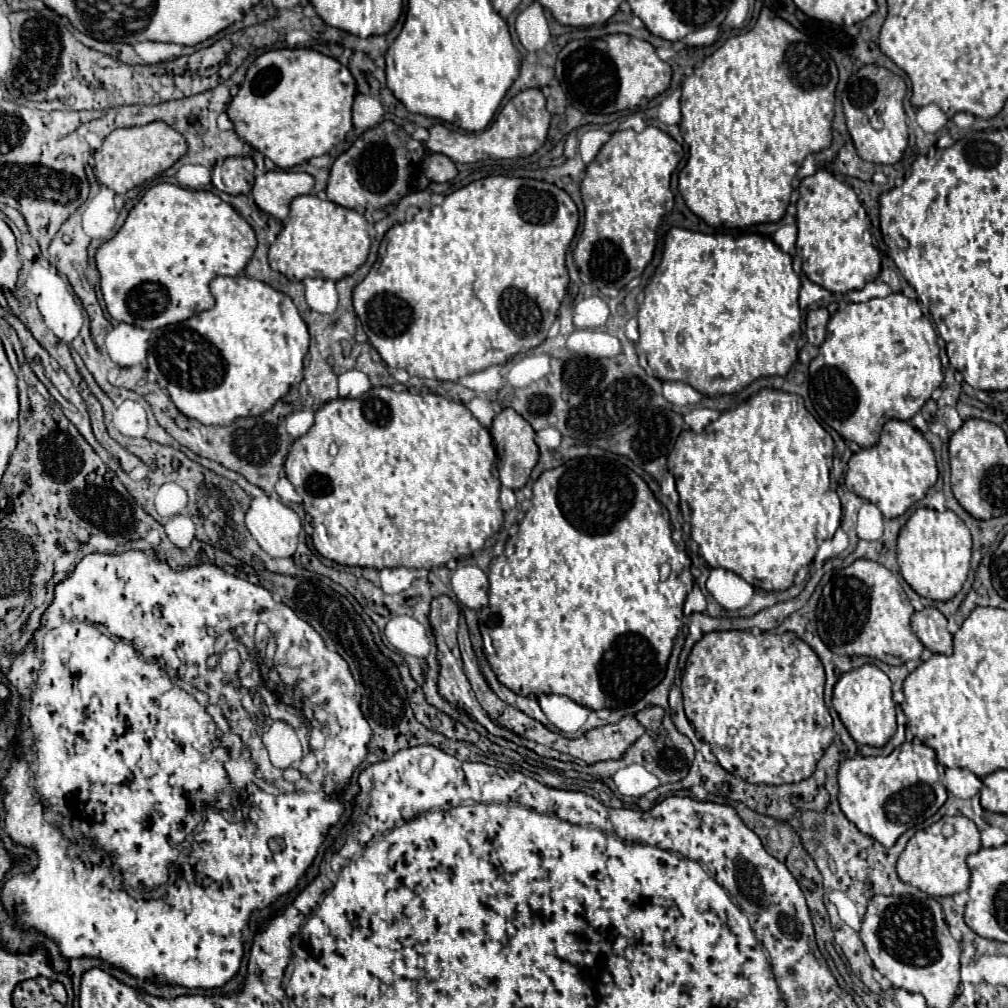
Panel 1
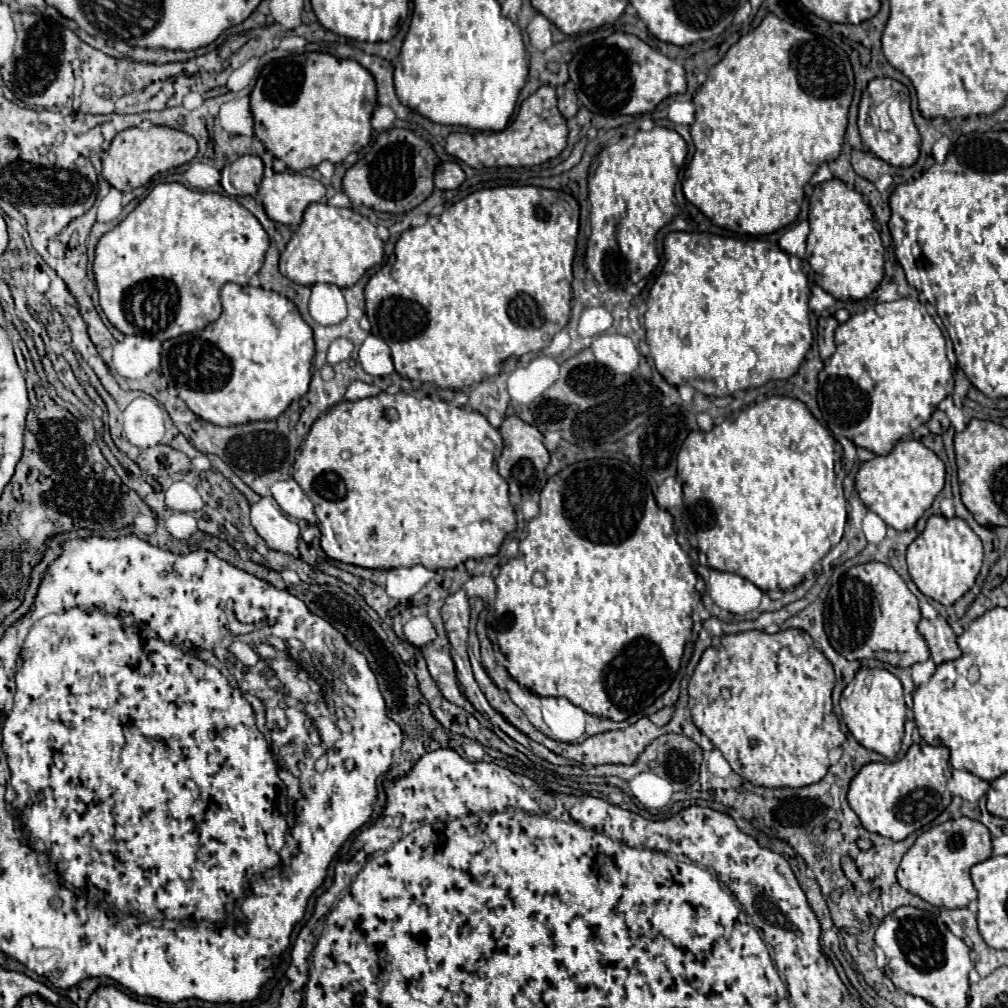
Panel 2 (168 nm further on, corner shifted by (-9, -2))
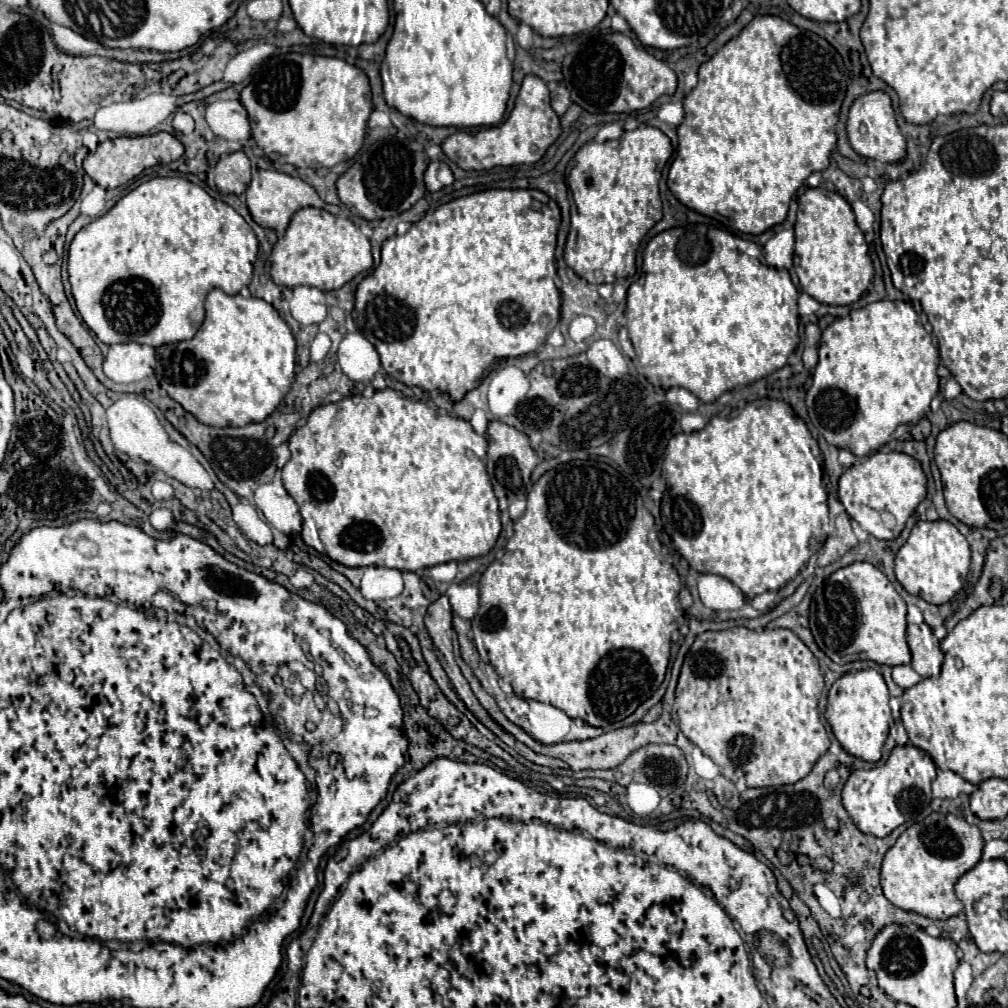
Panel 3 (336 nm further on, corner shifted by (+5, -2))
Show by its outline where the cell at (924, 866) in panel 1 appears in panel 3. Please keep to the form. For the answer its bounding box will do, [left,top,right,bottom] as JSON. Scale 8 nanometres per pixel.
[880,812,984,920]

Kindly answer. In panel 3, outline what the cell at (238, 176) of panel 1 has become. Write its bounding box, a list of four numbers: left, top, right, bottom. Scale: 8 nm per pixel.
[206,152,250,195]

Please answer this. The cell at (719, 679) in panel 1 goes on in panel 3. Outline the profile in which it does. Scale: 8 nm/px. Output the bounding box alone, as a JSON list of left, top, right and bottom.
[672,626,830,788]

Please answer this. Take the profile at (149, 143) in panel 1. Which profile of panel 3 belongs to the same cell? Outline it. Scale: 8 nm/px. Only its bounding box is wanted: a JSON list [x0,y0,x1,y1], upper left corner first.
[84,132,184,188]

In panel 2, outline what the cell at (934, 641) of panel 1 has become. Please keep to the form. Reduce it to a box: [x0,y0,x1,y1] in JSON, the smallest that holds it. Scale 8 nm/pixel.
[918,616,962,664]

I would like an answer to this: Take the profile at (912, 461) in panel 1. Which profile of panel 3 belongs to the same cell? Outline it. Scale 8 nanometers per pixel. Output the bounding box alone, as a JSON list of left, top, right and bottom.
[838,452,926,540]

